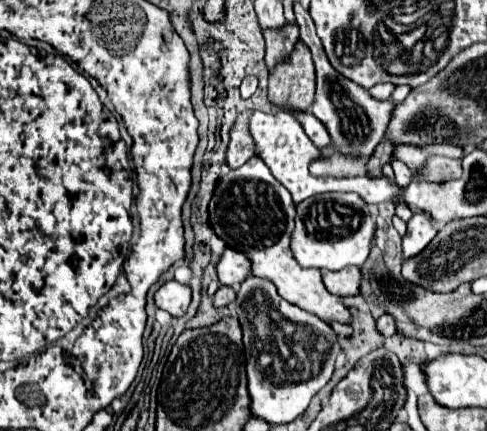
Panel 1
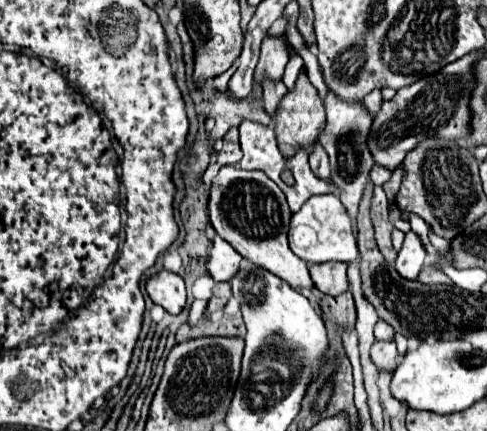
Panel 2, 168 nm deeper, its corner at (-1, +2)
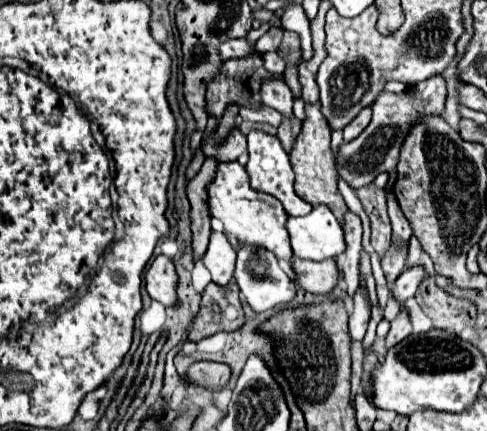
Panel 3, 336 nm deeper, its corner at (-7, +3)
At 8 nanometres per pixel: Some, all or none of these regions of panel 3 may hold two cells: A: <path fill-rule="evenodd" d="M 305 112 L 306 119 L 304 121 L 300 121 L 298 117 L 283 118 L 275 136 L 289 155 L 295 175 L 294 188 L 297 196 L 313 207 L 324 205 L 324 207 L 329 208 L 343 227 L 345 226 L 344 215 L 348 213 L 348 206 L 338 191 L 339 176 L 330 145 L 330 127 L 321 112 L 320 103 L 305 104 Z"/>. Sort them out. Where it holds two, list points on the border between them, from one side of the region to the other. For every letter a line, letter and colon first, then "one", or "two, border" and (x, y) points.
A: two, border (302, 121), (301, 128), (297, 133), (289, 155)

